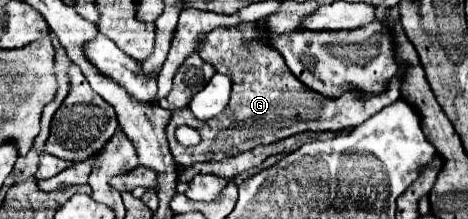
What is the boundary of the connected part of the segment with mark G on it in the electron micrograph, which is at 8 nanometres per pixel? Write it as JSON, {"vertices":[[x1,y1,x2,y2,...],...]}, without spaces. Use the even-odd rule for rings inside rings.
{"vertices":[[257,22,215,28,207,34,199,56,213,64,221,74,227,74,233,80,233,90,227,108,211,120,197,120,189,108,175,112,171,124,167,126,167,136,173,158,181,166,191,166,205,160,223,160,253,150,259,144,273,144,303,132,339,132,343,128,355,128,399,98,399,74,391,80,383,96,359,96,359,92,343,92,339,100,327,100,325,96,311,92,287,68,283,56,279,56,279,52,269,44],[181,124,191,126,201,134,201,142,197,146,183,146,175,138,175,130]]}

